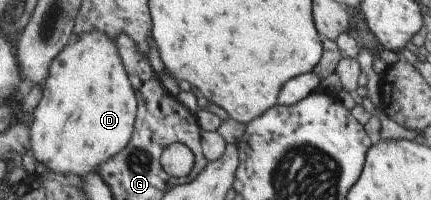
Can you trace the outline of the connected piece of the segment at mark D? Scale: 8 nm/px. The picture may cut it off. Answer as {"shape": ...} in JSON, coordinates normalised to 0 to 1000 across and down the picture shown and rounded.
{"shape":[[[234,150],[174,180],[121,310],[114,390],[97,445],[97,485],[74,565],[72,750],[81,790],[132,870],[202,880],[223,860],[234,820],[285,760],[316,650],[320,500],[306,390],[276,270],[271,195],[253,190]]]}

